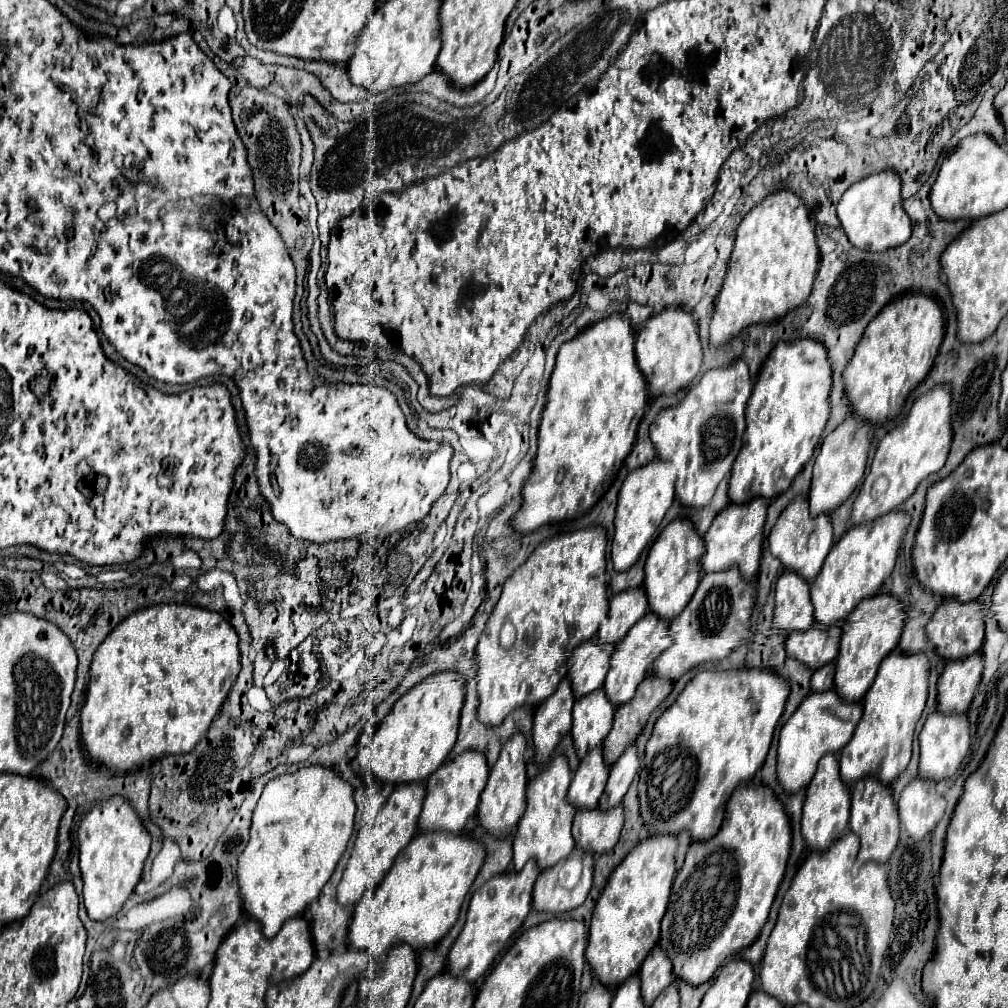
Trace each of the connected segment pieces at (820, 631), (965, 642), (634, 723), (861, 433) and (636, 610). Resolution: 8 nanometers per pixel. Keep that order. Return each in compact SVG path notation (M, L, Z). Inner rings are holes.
M841 623L813 625L807 631L795 631L787 637L787 657L801 661L809 669L819 669L835 661L841 641Z
M955 599L943 601L937 607L931 621L927 623L927 637L935 645L937 655L951 661L951 659L969 657L971 653L979 651L979 647L983 645L983 637L985 637L983 617L985 617L985 611L979 601L969 601L969 603L959 603Z
M649 675L641 681L629 705L623 703L621 707L617 707L613 729L603 741L605 765L611 767L621 757L621 753L637 739L653 709L671 693L671 689L673 681L663 681L655 675Z
M847 417L843 425L839 425L835 431L831 431L823 443L821 451L813 465L813 479L811 479L811 491L809 491L809 513L811 517L817 517L821 513L829 515L835 511L841 503L849 499L849 495L859 485L865 465L867 465L867 453L869 453L869 423L859 421L857 417Z
M627 589L609 601L609 613L607 619L601 623L597 631L599 643L619 643L629 629L647 613L647 595L639 589Z

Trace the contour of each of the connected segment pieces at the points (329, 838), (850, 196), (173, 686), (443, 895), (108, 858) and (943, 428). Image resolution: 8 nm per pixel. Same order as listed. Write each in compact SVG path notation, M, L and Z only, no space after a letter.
M311 765L311 769L297 769L295 773L275 777L265 785L253 811L249 843L237 863L243 909L261 923L265 937L273 937L287 919L303 913L305 907L321 893L353 833L353 817L353 787L347 785L333 769L319 769L319 765Z
M881 171L853 183L839 201L837 215L847 239L861 251L887 251L903 245L911 235L911 221L901 207L901 181L893 171Z
M153 605L123 619L99 645L91 661L91 679L81 709L81 743L101 767L129 773L165 755L195 749L221 709L241 671L239 639L223 615L193 605Z
M417 833L399 853L383 883L357 903L347 933L351 947L383 959L391 947L403 943L415 951L439 943L455 925L461 903L473 885L483 859L483 845L469 837Z
M111 797L111 801L97 805L97 809L91 809L85 815L79 827L79 861L83 899L91 921L105 921L121 911L123 903L129 899L141 879L149 845L151 835L131 805L127 805L127 801L119 801L119 797Z
M937 385L929 393L921 395L913 403L909 415L881 439L871 463L871 471L855 497L851 525L863 525L903 505L903 501L915 493L917 485L927 475L945 465L951 437L951 389L947 389L947 385Z

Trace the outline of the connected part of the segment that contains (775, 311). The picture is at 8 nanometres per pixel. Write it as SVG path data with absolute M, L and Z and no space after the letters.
M777 191L755 205L739 223L725 281L715 299L711 319L711 349L727 345L745 327L771 323L807 301L819 269L815 227L805 203L791 191Z

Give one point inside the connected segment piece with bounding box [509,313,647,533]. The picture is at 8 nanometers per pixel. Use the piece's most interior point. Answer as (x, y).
(597, 395)

